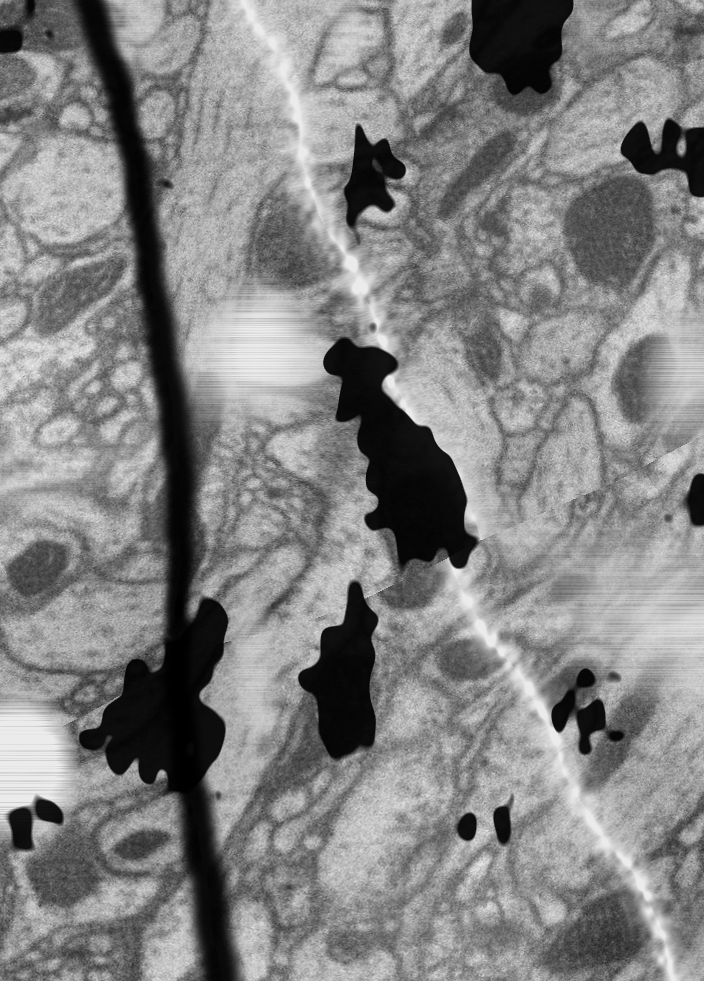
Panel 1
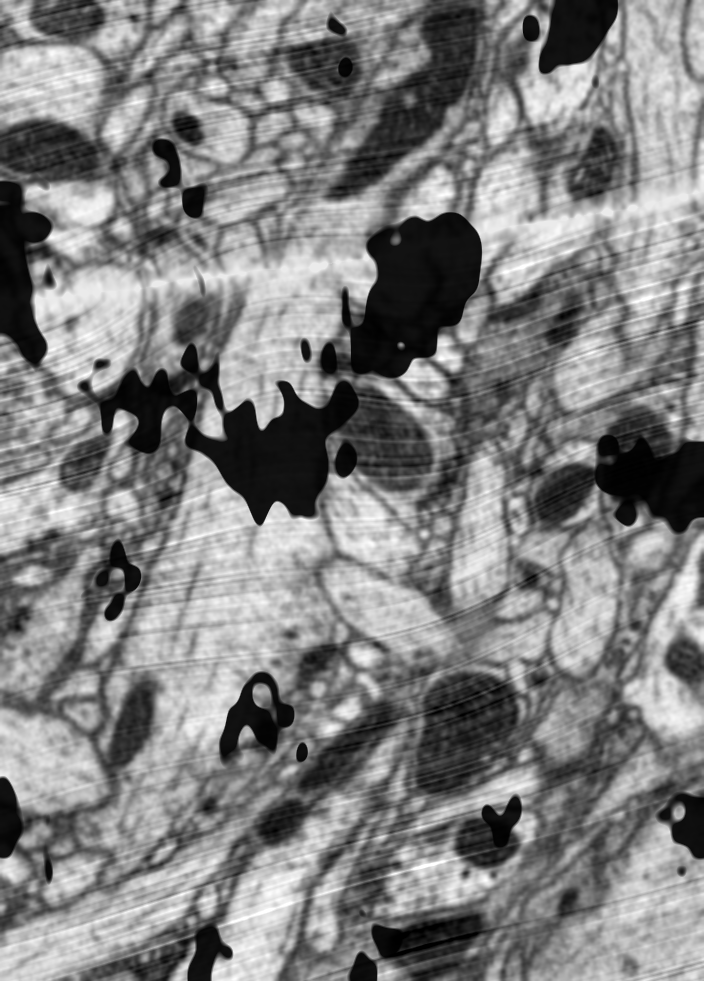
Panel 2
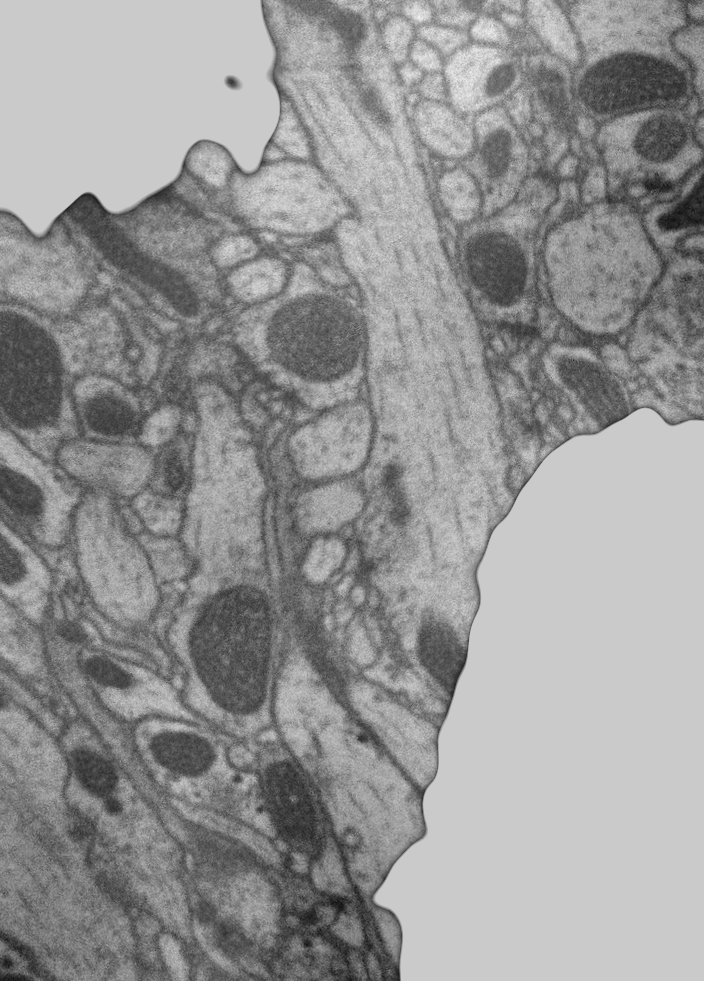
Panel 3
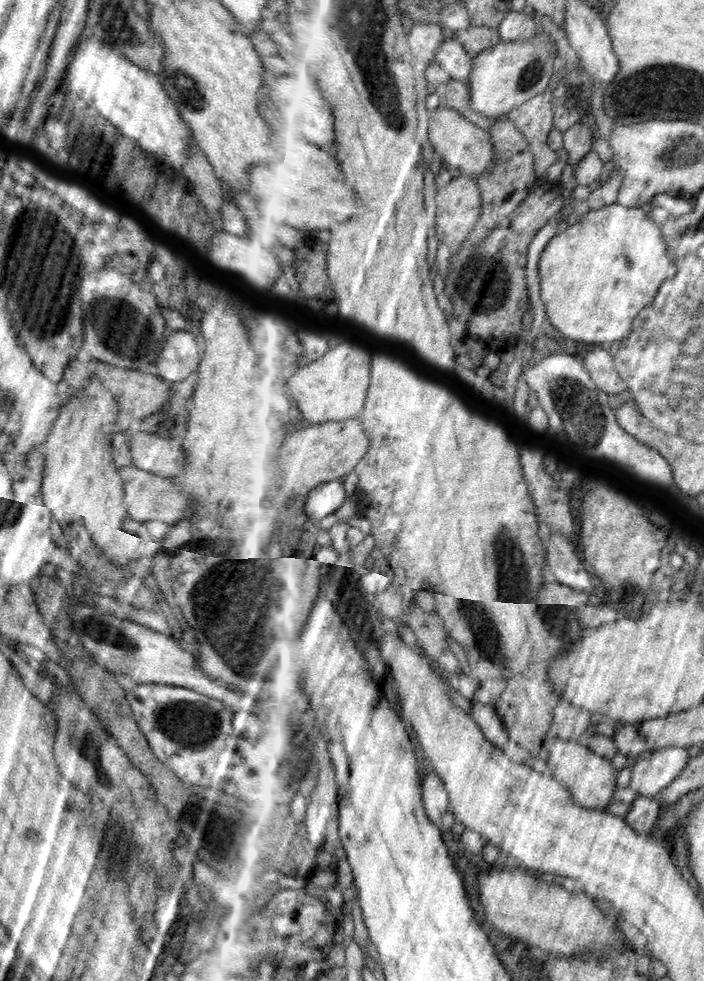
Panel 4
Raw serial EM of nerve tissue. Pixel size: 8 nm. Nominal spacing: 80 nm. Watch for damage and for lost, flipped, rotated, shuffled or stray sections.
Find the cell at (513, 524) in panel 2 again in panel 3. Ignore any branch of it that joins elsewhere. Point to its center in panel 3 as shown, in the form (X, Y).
(160, 425)

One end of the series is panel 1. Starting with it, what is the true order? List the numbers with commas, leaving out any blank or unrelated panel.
1, 3, 4, 2

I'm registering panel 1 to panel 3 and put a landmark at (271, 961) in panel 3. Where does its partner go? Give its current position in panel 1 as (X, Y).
(348, 890)

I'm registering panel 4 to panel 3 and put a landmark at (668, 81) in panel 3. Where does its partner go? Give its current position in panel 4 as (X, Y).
(699, 94)

